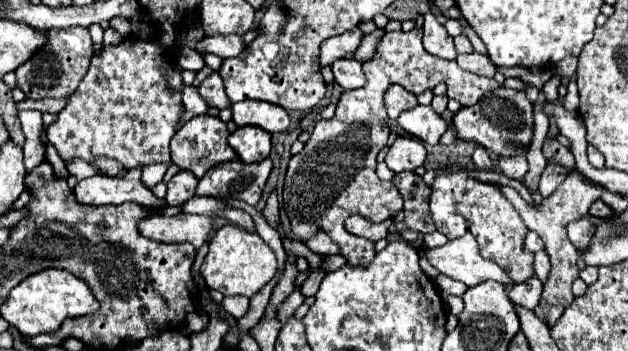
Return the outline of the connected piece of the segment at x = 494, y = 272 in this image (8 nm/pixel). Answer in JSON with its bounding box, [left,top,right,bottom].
[425,235,515,287]

